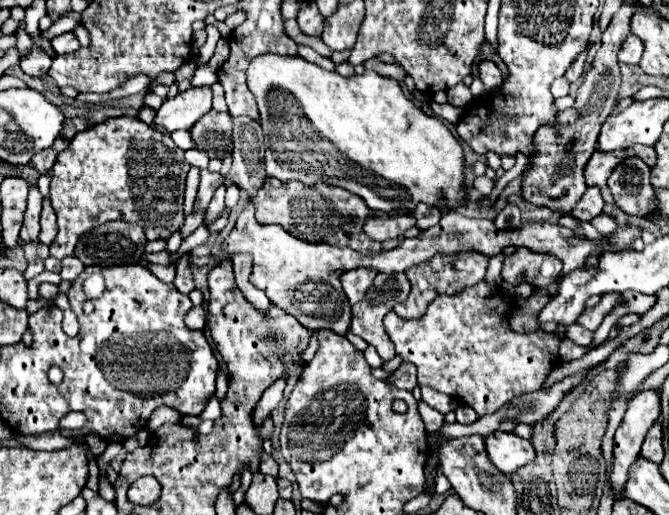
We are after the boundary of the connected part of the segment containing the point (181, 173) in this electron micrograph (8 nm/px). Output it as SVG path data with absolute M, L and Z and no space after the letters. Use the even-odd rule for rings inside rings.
M119 116L105 120L103 124L93 126L87 132L79 132L67 146L67 150L59 152L57 162L53 166L51 176L51 204L57 214L59 234L51 244L53 258L71 256L79 236L99 224L125 220L139 222L145 228L147 240L169 240L173 232L177 232L185 222L185 178L189 172L189 164L183 158L183 150L175 146L169 136L149 128L139 118Z

